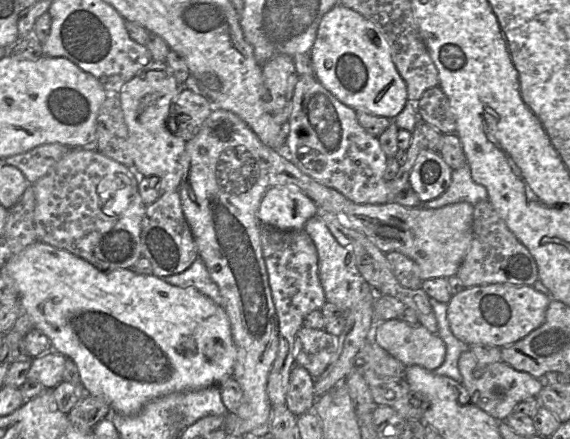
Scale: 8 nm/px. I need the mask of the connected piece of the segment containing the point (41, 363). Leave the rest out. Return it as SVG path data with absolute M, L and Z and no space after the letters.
M54 350L33 358L27 379L36 380L45 389L52 390L63 381L66 360L66 356Z

